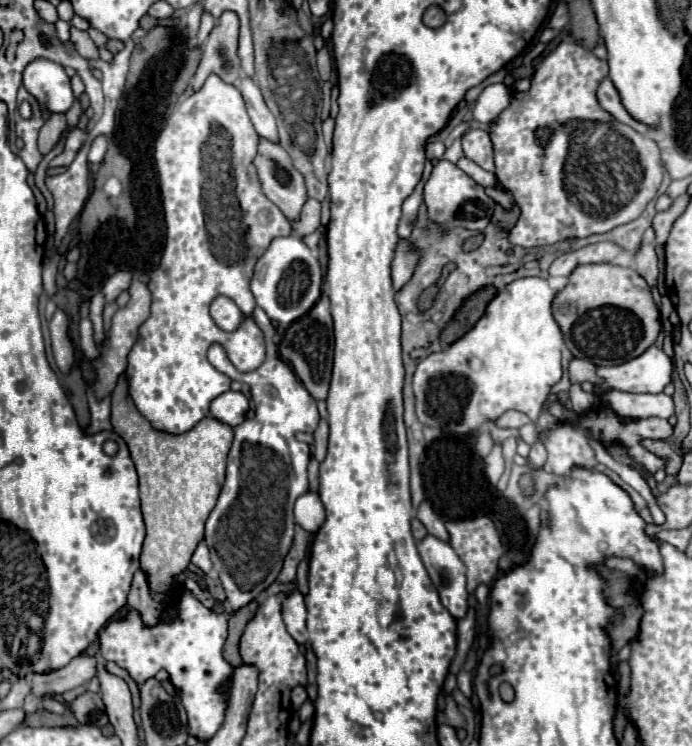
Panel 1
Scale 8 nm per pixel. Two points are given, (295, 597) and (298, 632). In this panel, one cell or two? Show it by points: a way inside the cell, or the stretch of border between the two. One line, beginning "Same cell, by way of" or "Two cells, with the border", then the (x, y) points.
Same cell, by way of (295, 609), (297, 623), (292, 631)

